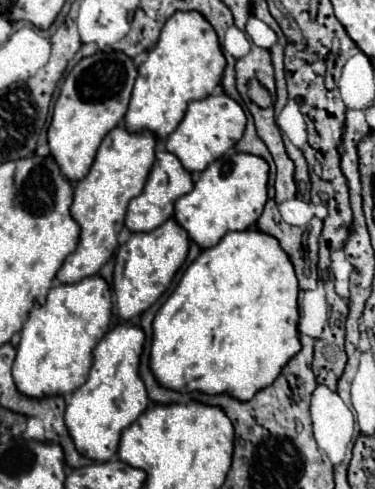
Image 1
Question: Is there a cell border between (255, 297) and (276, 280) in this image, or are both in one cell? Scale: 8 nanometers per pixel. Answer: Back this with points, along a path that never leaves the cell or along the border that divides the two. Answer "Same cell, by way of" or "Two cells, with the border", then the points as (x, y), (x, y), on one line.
Same cell, by way of (263, 282)

